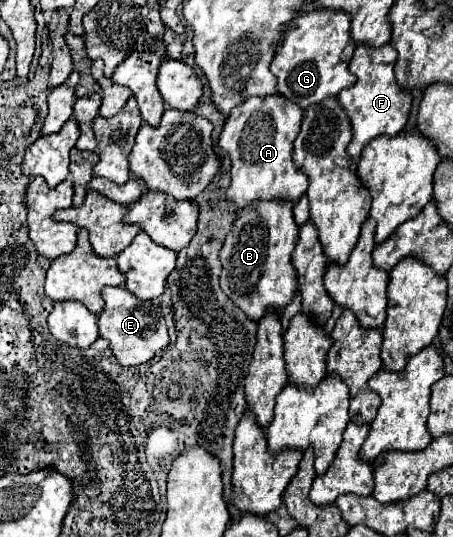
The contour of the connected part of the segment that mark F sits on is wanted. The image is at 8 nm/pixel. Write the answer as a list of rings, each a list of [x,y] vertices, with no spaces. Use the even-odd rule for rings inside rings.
[[[359,45],[353,53],[349,71],[357,77],[357,83],[351,89],[339,93],[339,103],[349,117],[351,133],[353,133],[353,139],[347,145],[347,159],[341,161],[341,165],[345,167],[351,167],[351,161],[359,161],[361,151],[369,145],[371,139],[381,135],[395,137],[407,123],[411,109],[411,95],[407,91],[401,91],[395,81],[395,73],[393,73],[395,59],[397,59],[397,51],[393,51],[391,45],[383,45],[381,49]]]

